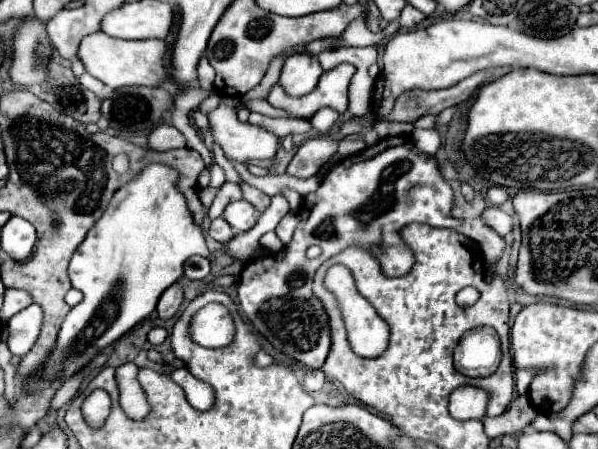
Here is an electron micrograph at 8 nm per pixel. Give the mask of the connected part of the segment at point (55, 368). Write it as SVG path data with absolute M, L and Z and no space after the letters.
M158 163L144 167L132 181L128 181L124 187L120 187L114 193L104 215L96 221L96 225L88 231L86 239L78 245L78 249L70 259L68 275L72 287L84 293L84 299L76 307L72 307L70 313L66 315L58 331L54 349L50 351L40 371L36 373L40 381L56 381L60 375L62 379L70 379L72 375L76 375L76 371L82 371L100 351L110 347L134 325L138 325L140 321L152 315L162 291L182 279L184 261L188 257L202 255L212 259L200 227L194 225L192 213L188 211L182 193L178 193L176 181L178 181L178 173L172 167L164 167Z

